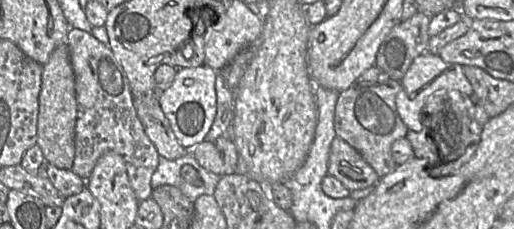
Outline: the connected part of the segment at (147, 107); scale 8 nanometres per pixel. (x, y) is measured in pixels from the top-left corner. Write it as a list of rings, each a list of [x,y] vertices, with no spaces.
[[[159,90],[154,91],[152,95],[135,97],[134,105],[146,134],[160,156],[168,160],[175,160],[189,151],[178,142],[161,108]]]

